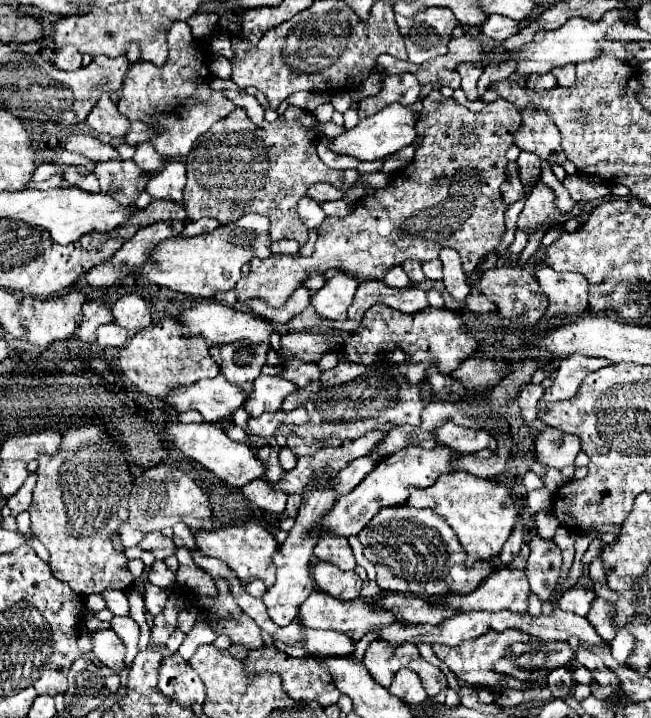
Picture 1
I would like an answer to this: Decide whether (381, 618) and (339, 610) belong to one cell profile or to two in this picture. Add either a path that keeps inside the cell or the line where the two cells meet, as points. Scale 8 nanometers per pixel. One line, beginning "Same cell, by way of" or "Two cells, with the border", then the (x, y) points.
Same cell, by way of (360, 614)

